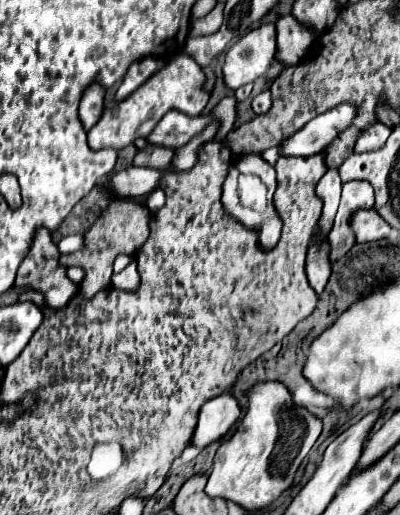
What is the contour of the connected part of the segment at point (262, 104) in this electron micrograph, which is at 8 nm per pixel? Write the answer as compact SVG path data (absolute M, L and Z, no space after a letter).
M265 90L253 98L253 112L255 114L265 114L269 108L271 108L271 92L269 90Z

